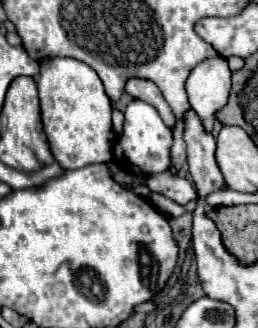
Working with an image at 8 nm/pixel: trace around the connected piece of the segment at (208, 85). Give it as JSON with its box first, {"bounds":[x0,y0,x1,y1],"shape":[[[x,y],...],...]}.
{"bounds":[187,56,231,132],"shape":[[[221,56],[207,58],[197,64],[187,78],[187,94],[191,108],[201,116],[205,130],[211,132],[215,112],[227,104],[231,90],[231,70]]]}

